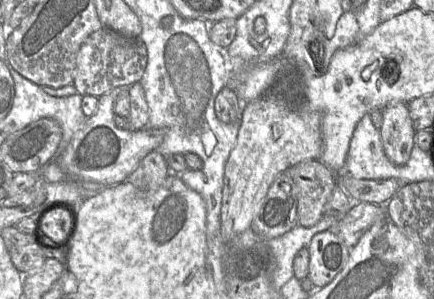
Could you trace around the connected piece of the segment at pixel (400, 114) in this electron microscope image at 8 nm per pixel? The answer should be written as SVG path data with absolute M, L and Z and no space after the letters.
M392 103L383 109L379 132L387 158L397 166L406 164L414 146L416 132L407 103Z

